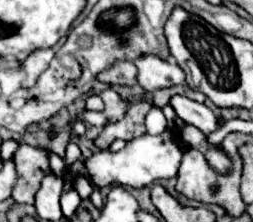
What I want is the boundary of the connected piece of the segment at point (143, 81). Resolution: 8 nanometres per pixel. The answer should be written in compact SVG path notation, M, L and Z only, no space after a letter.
M146 55L134 61L138 67L138 83L148 91L154 93L158 89L166 89L172 85L184 85L186 75L176 63L168 63L160 57Z

